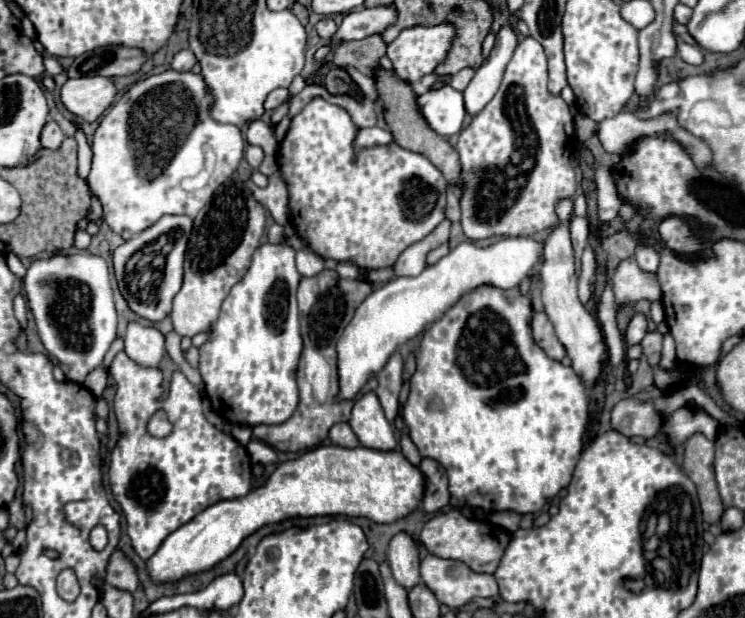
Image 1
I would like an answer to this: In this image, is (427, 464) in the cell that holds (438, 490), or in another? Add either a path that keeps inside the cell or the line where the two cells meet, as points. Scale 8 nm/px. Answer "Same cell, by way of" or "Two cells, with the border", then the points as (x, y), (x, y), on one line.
Same cell, by way of (432, 478)

